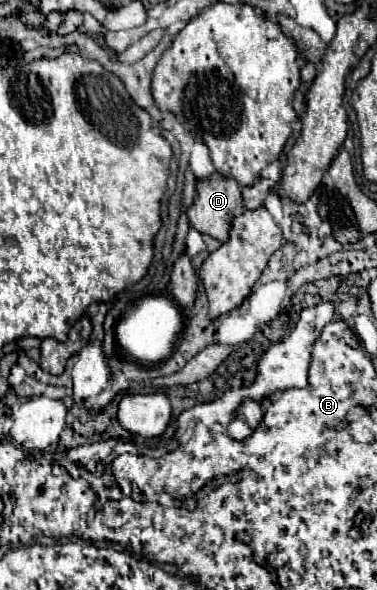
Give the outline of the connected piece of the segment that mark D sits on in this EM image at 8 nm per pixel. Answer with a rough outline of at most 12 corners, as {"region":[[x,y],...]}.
{"region":[[214,172],[196,182],[190,226],[226,242],[244,212],[240,184]]}

